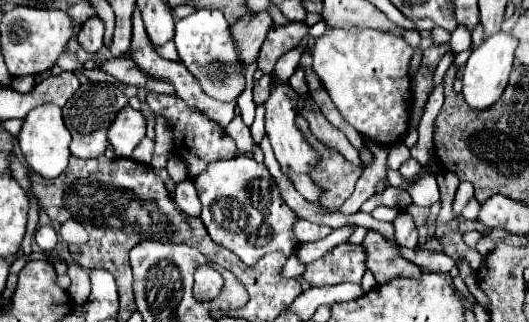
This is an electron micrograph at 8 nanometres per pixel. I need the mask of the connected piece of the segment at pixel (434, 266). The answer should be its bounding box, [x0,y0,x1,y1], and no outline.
[397,245,455,273]

